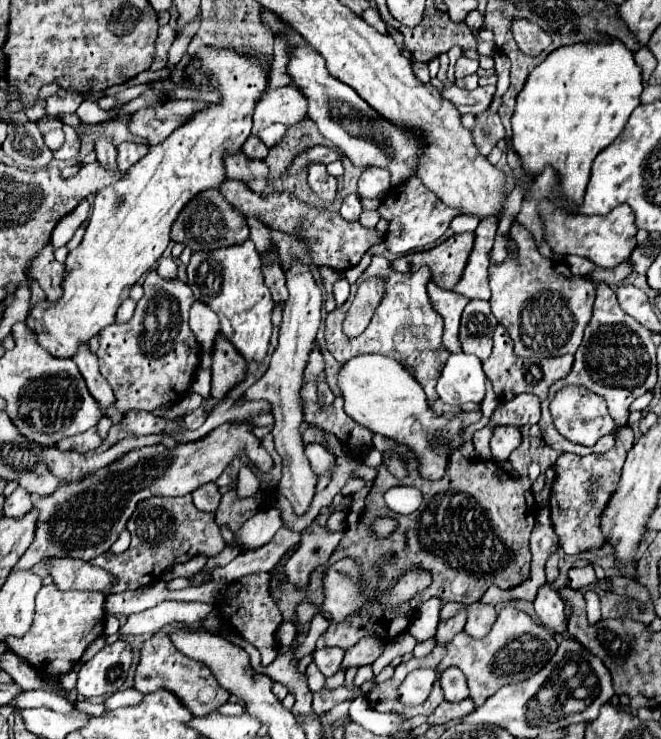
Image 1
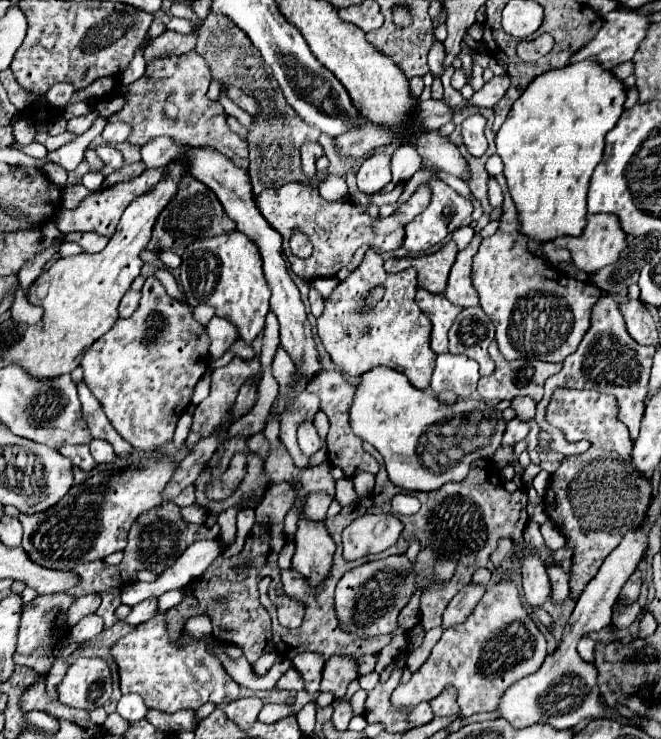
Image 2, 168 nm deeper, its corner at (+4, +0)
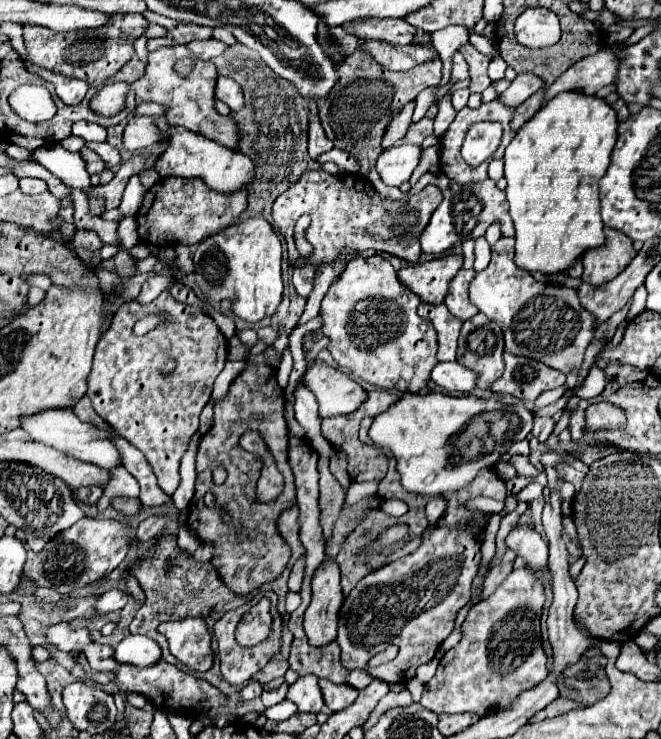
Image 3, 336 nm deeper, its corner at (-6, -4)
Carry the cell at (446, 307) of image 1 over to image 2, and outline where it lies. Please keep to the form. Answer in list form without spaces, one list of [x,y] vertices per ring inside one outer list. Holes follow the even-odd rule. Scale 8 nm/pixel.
[[[422,288],[416,294],[416,304],[432,322],[432,350],[436,354],[448,352],[448,330],[462,308],[454,306],[444,294],[430,294]]]

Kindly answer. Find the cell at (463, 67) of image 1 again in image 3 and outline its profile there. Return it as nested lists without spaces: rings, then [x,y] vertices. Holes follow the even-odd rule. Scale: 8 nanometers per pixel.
[[[460,88],[460,90],[456,90],[456,92],[452,94],[452,106],[454,106],[456,112],[466,106],[468,96],[470,96],[470,90],[468,90],[468,88]]]

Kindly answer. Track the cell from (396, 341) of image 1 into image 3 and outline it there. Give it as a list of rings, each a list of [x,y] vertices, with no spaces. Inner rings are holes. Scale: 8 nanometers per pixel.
[[[356,256],[346,262],[344,272],[332,282],[330,290],[326,292],[320,308],[322,326],[316,330],[316,338],[328,336],[328,350],[338,366],[350,370],[354,376],[362,378],[384,390],[398,390],[398,392],[420,392],[426,388],[430,380],[430,370],[438,364],[436,360],[436,330],[434,326],[416,314],[420,298],[410,292],[406,286],[400,284],[396,272],[388,260],[382,256],[362,258]]]

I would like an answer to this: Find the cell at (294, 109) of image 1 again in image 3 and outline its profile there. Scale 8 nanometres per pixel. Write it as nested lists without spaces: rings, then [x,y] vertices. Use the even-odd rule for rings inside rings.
[[[218,76],[214,94],[216,94],[218,100],[222,100],[224,104],[228,104],[230,110],[234,110],[234,112],[244,106],[244,96],[242,96],[240,86],[232,78],[228,78],[228,76]]]

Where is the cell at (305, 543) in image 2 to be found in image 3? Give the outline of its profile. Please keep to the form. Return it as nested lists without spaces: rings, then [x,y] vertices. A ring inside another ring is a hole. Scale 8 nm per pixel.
[[[326,560],[312,578],[312,598],[304,614],[304,632],[310,646],[320,648],[336,640],[336,622],[343,600],[338,564]]]

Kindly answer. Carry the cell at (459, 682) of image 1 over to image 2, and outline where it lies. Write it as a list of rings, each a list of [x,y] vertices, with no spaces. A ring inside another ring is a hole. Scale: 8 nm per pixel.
[[[444,690],[430,704],[432,704],[432,710],[434,710],[436,716],[452,716],[452,714],[458,714],[460,712],[454,690]]]

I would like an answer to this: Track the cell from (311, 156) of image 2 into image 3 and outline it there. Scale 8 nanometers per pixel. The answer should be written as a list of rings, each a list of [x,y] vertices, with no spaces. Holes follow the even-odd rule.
[[[310,116],[308,120],[308,152],[316,160],[322,152],[328,152],[334,144],[326,138],[318,116]]]

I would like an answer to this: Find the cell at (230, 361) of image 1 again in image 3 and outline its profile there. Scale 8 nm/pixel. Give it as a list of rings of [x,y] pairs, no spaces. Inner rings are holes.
[[[248,364],[244,372],[232,382],[226,398],[214,406],[214,426],[200,440],[196,456],[196,494],[188,506],[186,526],[196,534],[202,544],[214,546],[212,566],[216,568],[220,580],[238,596],[248,596],[252,590],[260,588],[266,582],[276,580],[288,560],[290,548],[278,532],[278,518],[284,510],[296,504],[294,476],[288,464],[288,428],[284,420],[284,396],[282,388],[276,382],[276,370],[266,364]],[[246,430],[256,430],[270,454],[274,456],[276,468],[284,476],[284,490],[272,502],[256,500],[256,482],[262,470],[262,458],[258,454],[248,454],[240,448],[238,438]],[[226,466],[228,478],[222,486],[212,482],[212,470]],[[212,492],[216,496],[216,506],[208,508],[204,504],[204,494]],[[218,506],[230,506],[232,522],[224,524],[220,520]]]

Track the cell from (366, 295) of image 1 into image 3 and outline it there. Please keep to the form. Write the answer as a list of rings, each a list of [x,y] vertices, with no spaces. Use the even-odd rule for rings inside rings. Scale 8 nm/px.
[[[450,254],[422,264],[408,264],[398,270],[398,280],[420,296],[422,302],[440,304],[448,292],[450,280],[462,268],[462,256]]]

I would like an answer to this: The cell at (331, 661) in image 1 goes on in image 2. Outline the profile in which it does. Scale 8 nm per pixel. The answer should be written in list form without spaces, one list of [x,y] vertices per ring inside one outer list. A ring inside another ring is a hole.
[[[298,654],[296,658],[292,658],[292,664],[300,670],[300,674],[306,680],[306,690],[316,694],[320,690],[320,680],[322,680],[322,666],[324,666],[324,658],[322,654]]]

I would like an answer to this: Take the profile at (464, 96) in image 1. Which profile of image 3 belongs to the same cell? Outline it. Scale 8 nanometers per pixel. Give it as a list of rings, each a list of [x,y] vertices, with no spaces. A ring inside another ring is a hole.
[[[532,72],[528,74],[518,74],[512,82],[512,86],[502,94],[500,102],[504,102],[506,106],[520,106],[524,104],[532,94],[536,94],[540,88],[544,86],[544,80]]]

